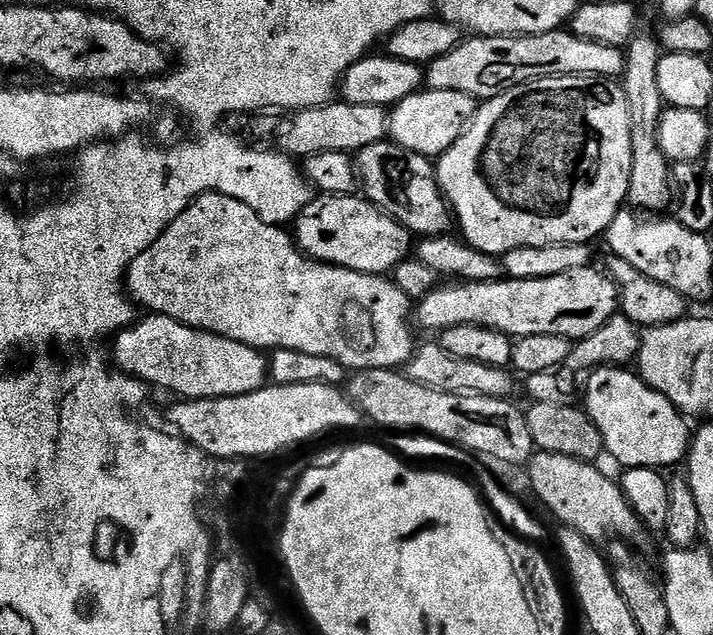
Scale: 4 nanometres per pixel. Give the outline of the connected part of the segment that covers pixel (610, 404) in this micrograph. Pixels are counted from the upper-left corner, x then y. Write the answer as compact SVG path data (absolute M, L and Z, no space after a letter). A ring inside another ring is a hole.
M609 366L606 368L597 368L595 371L591 373L587 377L588 380L588 389L583 389L582 392L582 408L584 411L588 413L588 416L593 420L596 424L598 430L601 432L602 442L604 443L604 452L607 453L609 456L612 455L614 459L617 460L618 463L621 464L621 469L627 470L629 468L655 468L657 470L668 470L668 467L671 464L676 464L685 459L688 455L688 450L692 442L693 433L690 431L688 432L688 424L689 421L686 419L685 413L681 412L680 409L676 408L670 402L670 398L666 398L662 394L658 394L658 390L654 390L647 384L639 374L635 371L629 370L627 367L624 366Z

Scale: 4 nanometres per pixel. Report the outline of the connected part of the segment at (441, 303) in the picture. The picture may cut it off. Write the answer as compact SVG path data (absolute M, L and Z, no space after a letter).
M589 266L587 268L579 268L578 270L566 270L566 274L554 274L554 278L534 278L533 280L513 280L511 278L501 278L494 281L474 281L467 282L448 282L448 285L437 286L432 289L430 294L426 294L420 299L414 308L414 320L417 325L420 324L424 328L429 328L433 334L443 332L445 328L458 327L460 324L473 324L476 327L493 328L495 331L502 332L508 337L519 338L521 336L533 336L534 334L558 334L558 338L566 338L573 342L586 338L590 334L594 334L594 330L598 330L598 326L602 326L611 316L617 315L620 306L620 289L612 281L612 277L608 275L607 271L596 269L596 266Z

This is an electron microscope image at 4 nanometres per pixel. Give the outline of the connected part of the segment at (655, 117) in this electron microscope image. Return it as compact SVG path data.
M637 31L627 41L624 54L624 74L622 83L626 102L630 110L630 126L632 127L632 173L629 174L628 196L633 209L644 208L650 214L662 214L667 207L673 205L674 192L670 187L670 162L662 154L658 142L658 126L660 115L665 110L662 90L658 90L658 66L662 55L662 45L655 35Z

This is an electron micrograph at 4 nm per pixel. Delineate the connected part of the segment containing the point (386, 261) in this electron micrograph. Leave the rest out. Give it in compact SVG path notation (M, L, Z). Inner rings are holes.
M360 194L317 195L305 206L302 214L296 217L294 239L297 248L305 256L311 256L314 260L321 260L324 264L333 264L339 268L358 270L362 274L374 274L375 276L391 273L392 269L397 268L403 260L409 259L414 248L413 233Z

